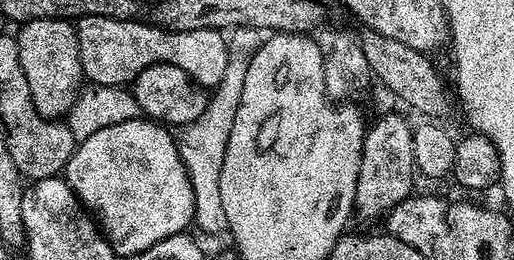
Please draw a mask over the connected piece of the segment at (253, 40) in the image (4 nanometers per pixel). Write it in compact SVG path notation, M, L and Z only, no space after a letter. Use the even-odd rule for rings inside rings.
M261 27L230 30L227 37L225 75L221 75L221 83L214 86L207 103L207 110L197 119L193 119L193 123L182 126L177 133L179 154L185 163L195 192L194 224L200 225L207 233L219 233L227 229L225 207L221 204L221 163L225 163L225 147L229 143L229 131L233 127L237 107L241 103L241 91L245 88L245 71L249 71L249 63L253 55L267 41L268 36L268 30Z

